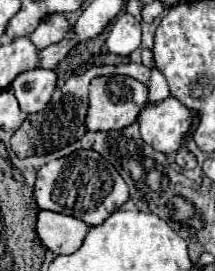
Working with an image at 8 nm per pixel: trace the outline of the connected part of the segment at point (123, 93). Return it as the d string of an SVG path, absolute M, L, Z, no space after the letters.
M114 75L114 77L92 79L86 129L90 132L112 131L112 129L124 129L132 125L134 121L138 121L138 115L146 105L146 97L148 97L148 87L132 77Z

